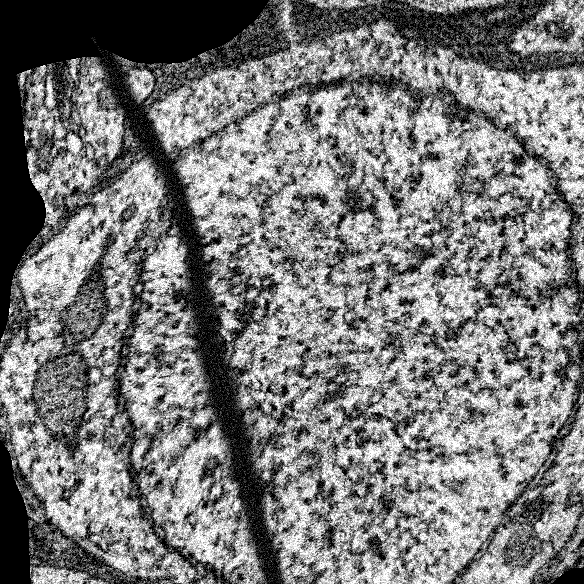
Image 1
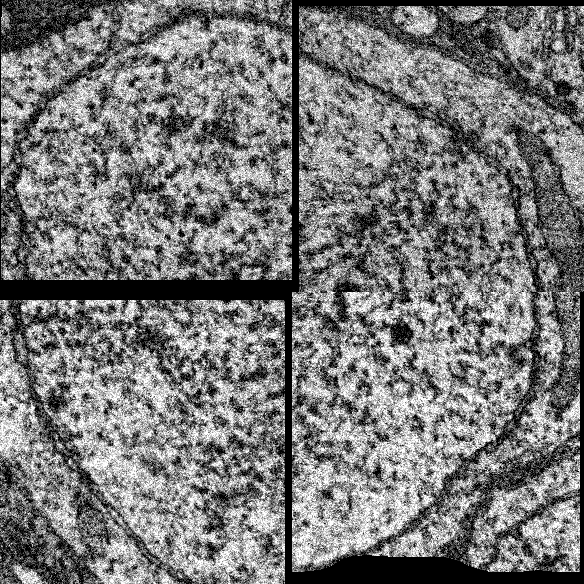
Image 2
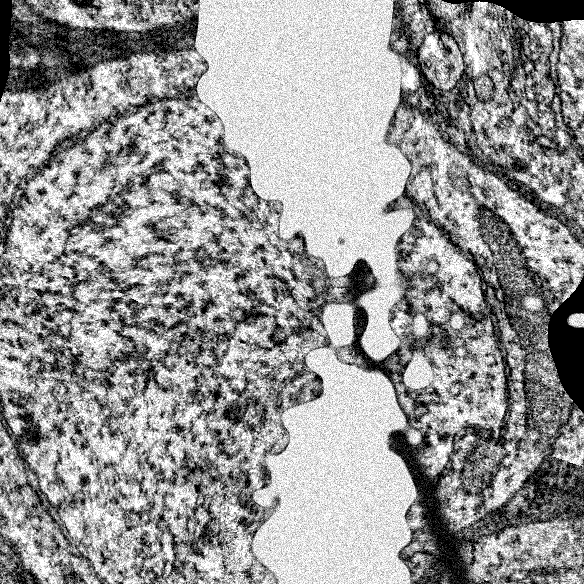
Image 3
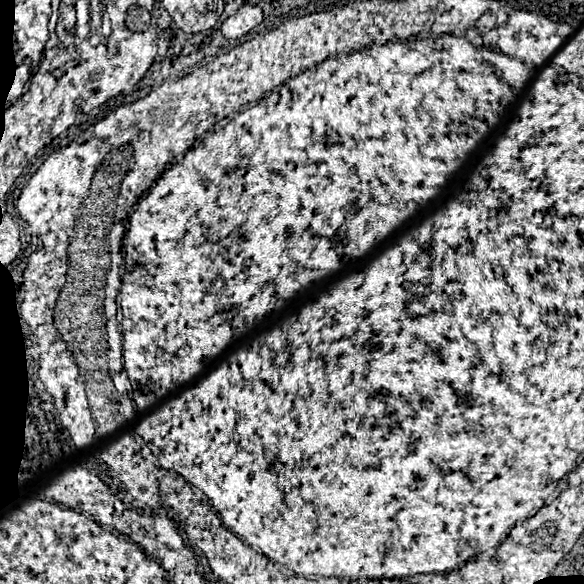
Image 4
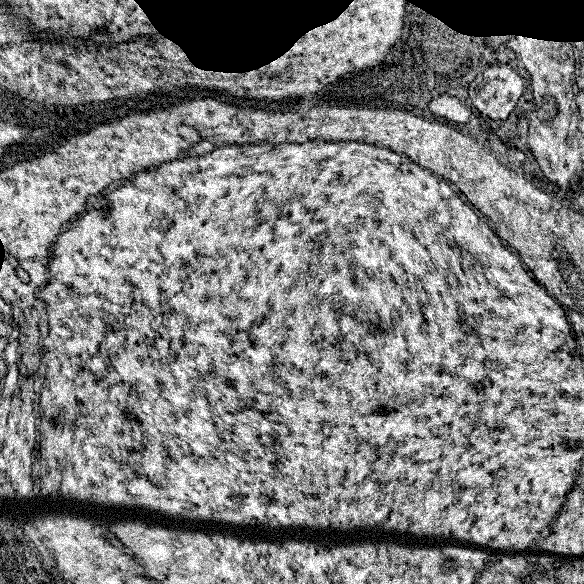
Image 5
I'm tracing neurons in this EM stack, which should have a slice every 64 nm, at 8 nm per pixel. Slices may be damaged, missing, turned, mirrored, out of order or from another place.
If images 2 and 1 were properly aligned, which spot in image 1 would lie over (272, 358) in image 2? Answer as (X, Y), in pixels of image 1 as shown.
(312, 400)

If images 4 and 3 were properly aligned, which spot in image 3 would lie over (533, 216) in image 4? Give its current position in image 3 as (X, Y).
(48, 292)

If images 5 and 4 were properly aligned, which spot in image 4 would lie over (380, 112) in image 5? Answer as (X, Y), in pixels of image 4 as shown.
(310, 20)

